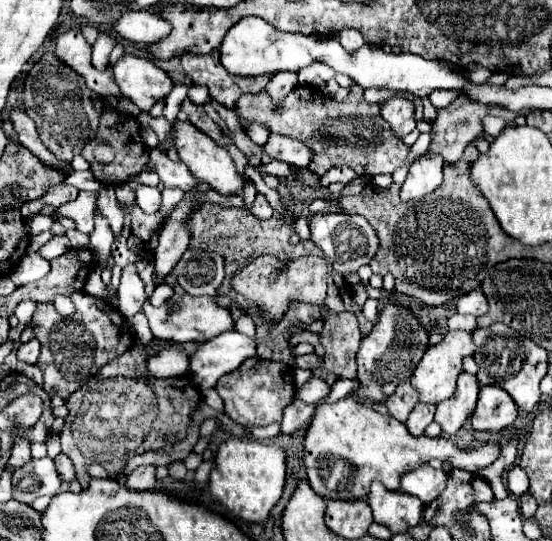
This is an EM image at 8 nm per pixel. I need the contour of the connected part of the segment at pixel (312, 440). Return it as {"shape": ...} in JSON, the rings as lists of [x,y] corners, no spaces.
{"shape":[[[311,378],[303,388],[297,390],[297,398],[301,402],[317,406],[303,438],[303,462],[309,486],[327,500],[365,498],[371,480],[383,482],[383,486],[387,486],[389,490],[399,490],[401,474],[419,468],[431,458],[449,460],[453,468],[477,472],[479,468],[495,462],[495,458],[499,456],[497,444],[459,450],[453,442],[449,446],[449,440],[443,436],[413,438],[407,432],[405,424],[397,422],[393,416],[379,414],[369,404],[363,406],[363,402],[355,402],[353,392],[333,404],[321,402],[329,396],[329,392],[331,386],[321,378]]]}

